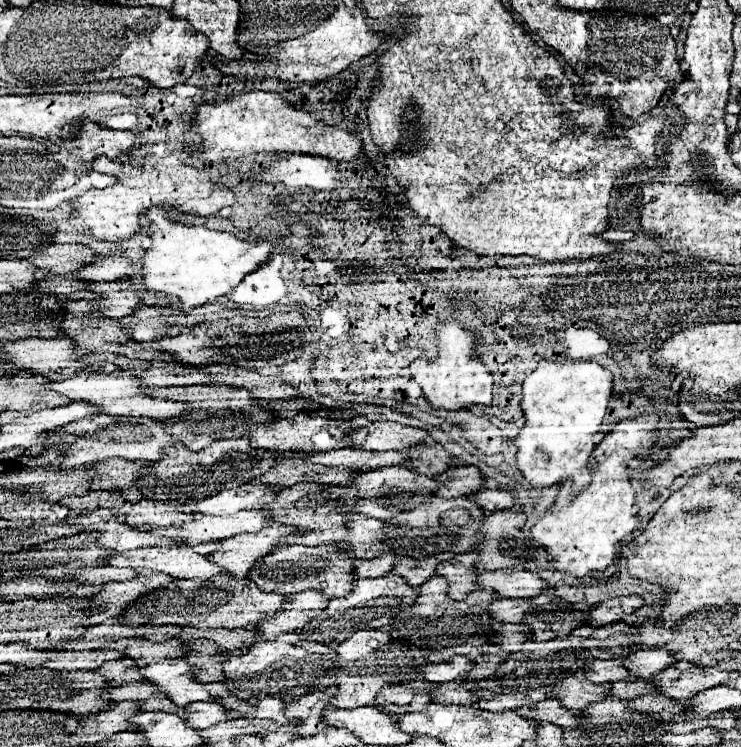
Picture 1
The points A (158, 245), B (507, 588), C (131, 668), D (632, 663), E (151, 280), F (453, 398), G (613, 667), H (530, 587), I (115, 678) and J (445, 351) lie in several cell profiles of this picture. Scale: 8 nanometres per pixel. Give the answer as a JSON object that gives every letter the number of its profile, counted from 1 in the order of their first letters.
{"A":1,"B":2,"C":3,"D":4,"E":1,"F":5,"G":6,"H":2,"I":3,"J":5}

